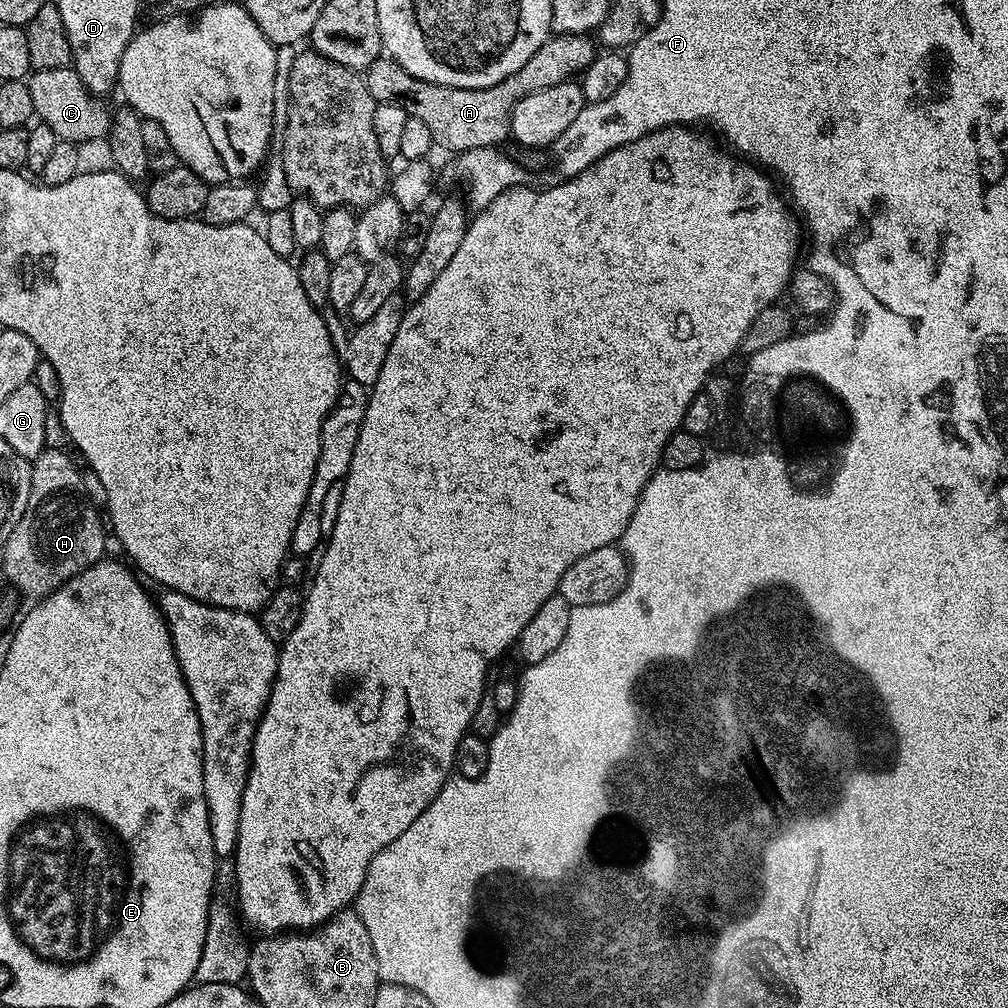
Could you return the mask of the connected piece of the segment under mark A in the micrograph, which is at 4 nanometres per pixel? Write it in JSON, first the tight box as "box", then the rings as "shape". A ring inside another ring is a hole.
{"box":[366,34,598,154],"shape":[[[556,34],[526,62],[514,70],[510,78],[502,78],[494,86],[485,88],[451,88],[449,84],[431,84],[406,74],[391,58],[381,58],[366,70],[370,94],[381,104],[401,104],[409,116],[419,118],[430,129],[432,143],[437,149],[445,148],[451,154],[464,153],[475,147],[497,147],[509,139],[512,131],[512,111],[526,94],[547,90],[558,82],[579,77],[594,62],[598,44],[588,34]],[[593,40],[593,41],[592,41]]]}

